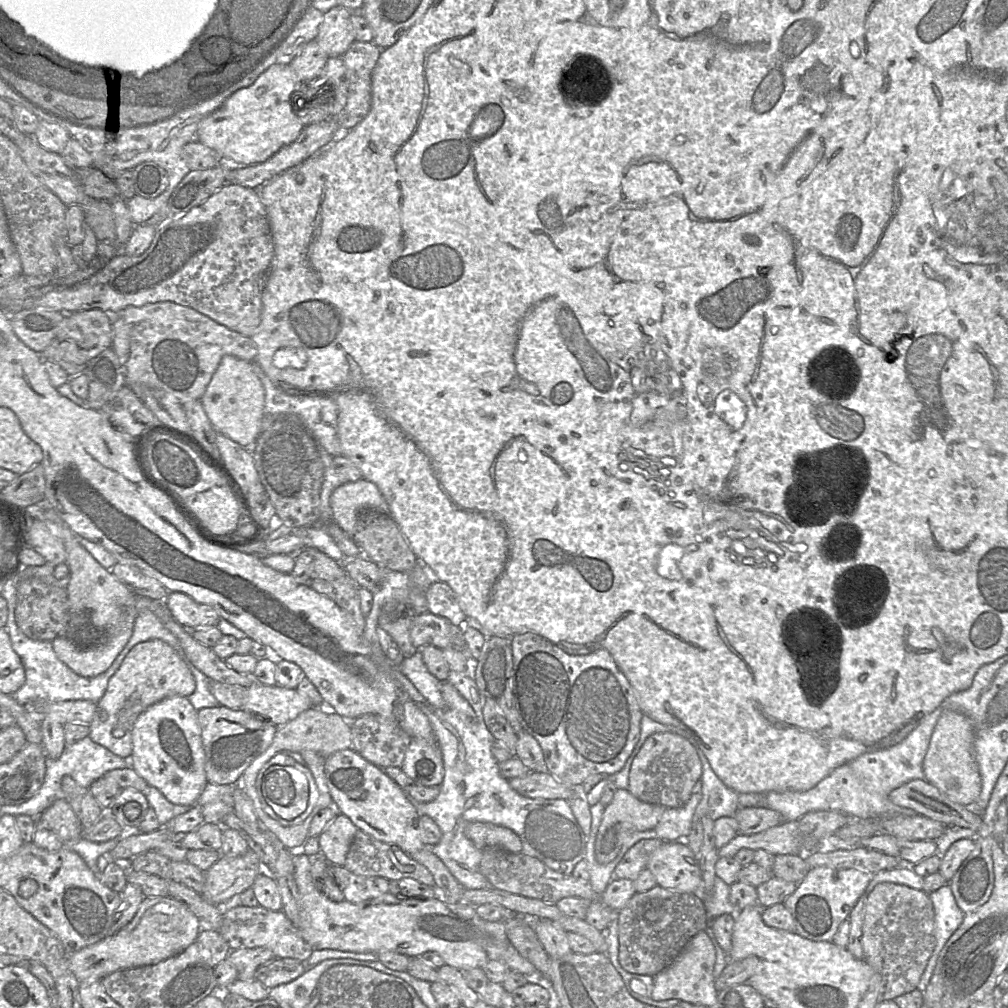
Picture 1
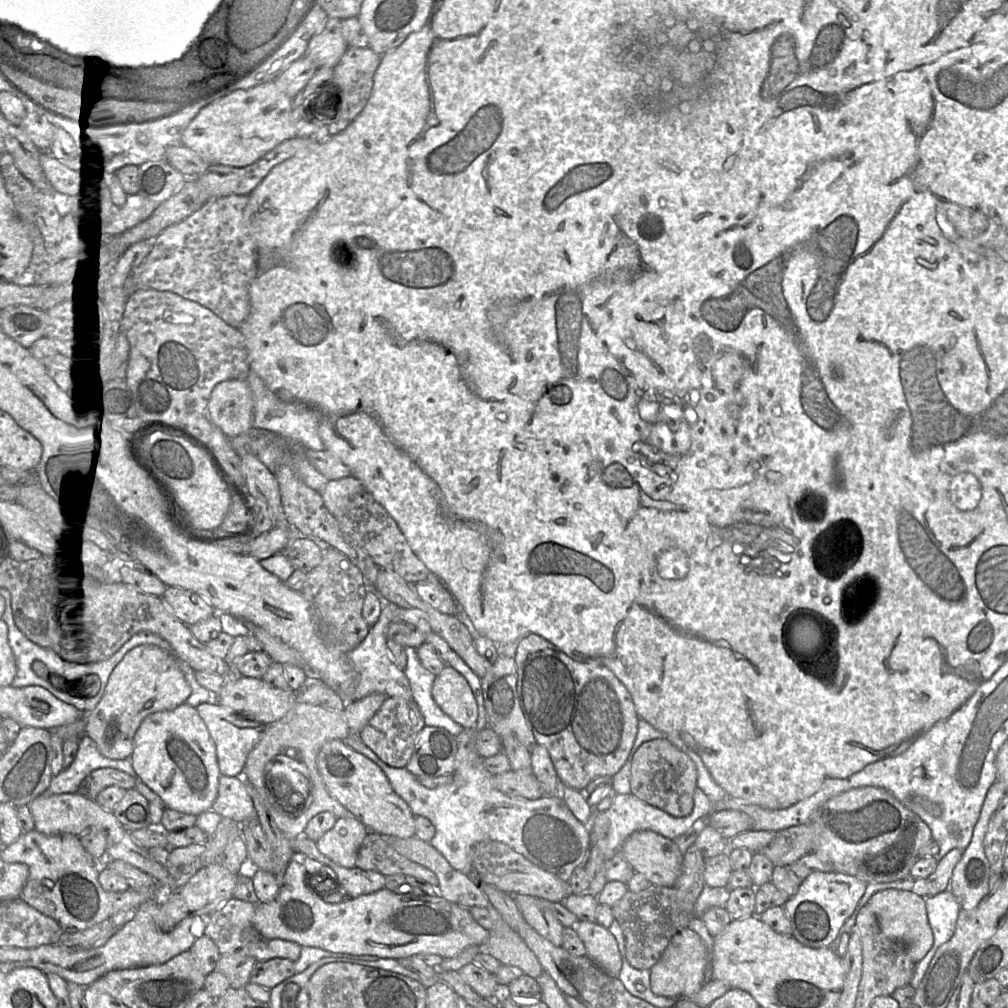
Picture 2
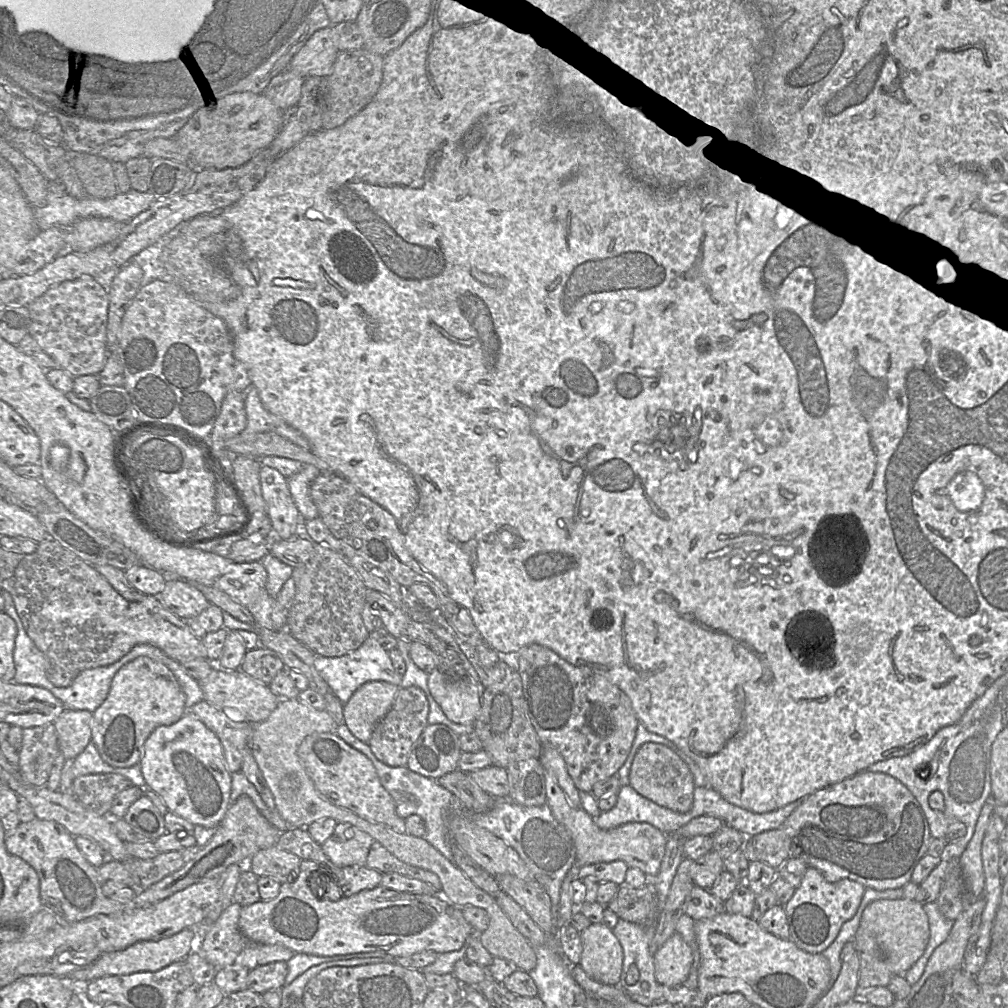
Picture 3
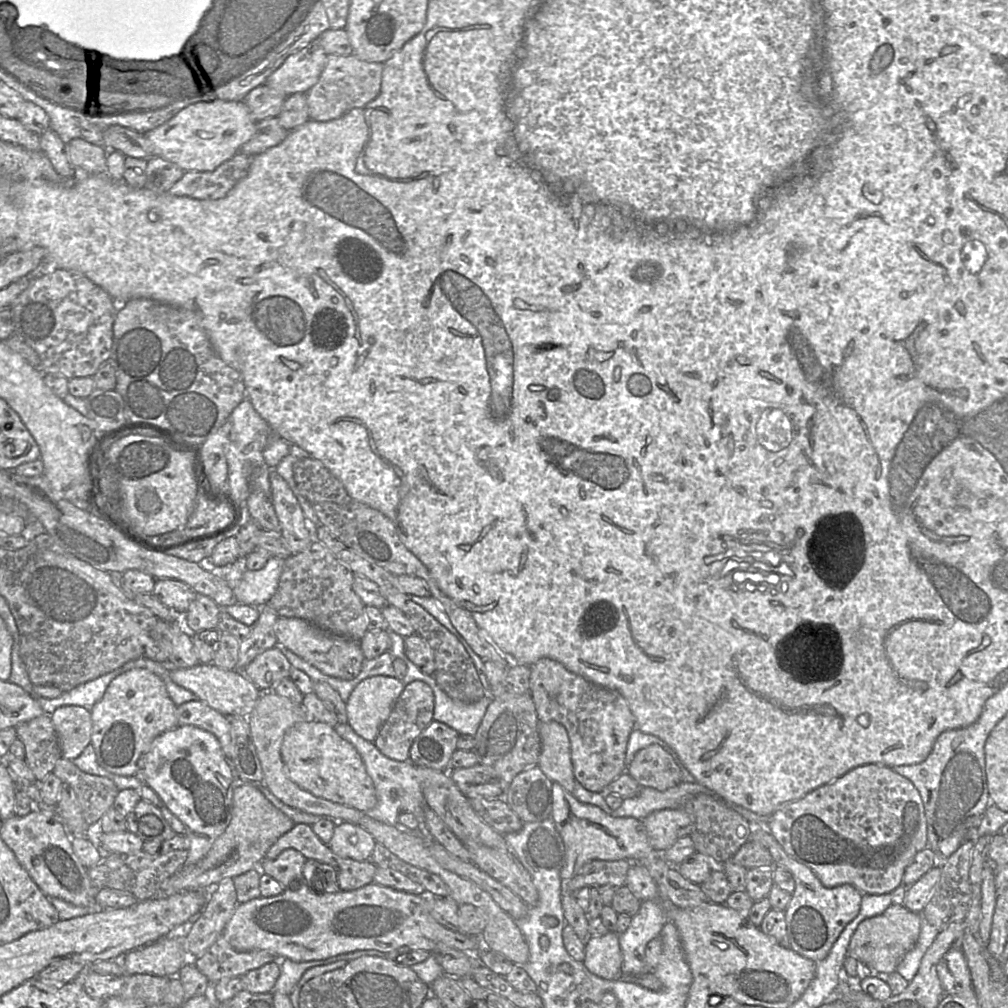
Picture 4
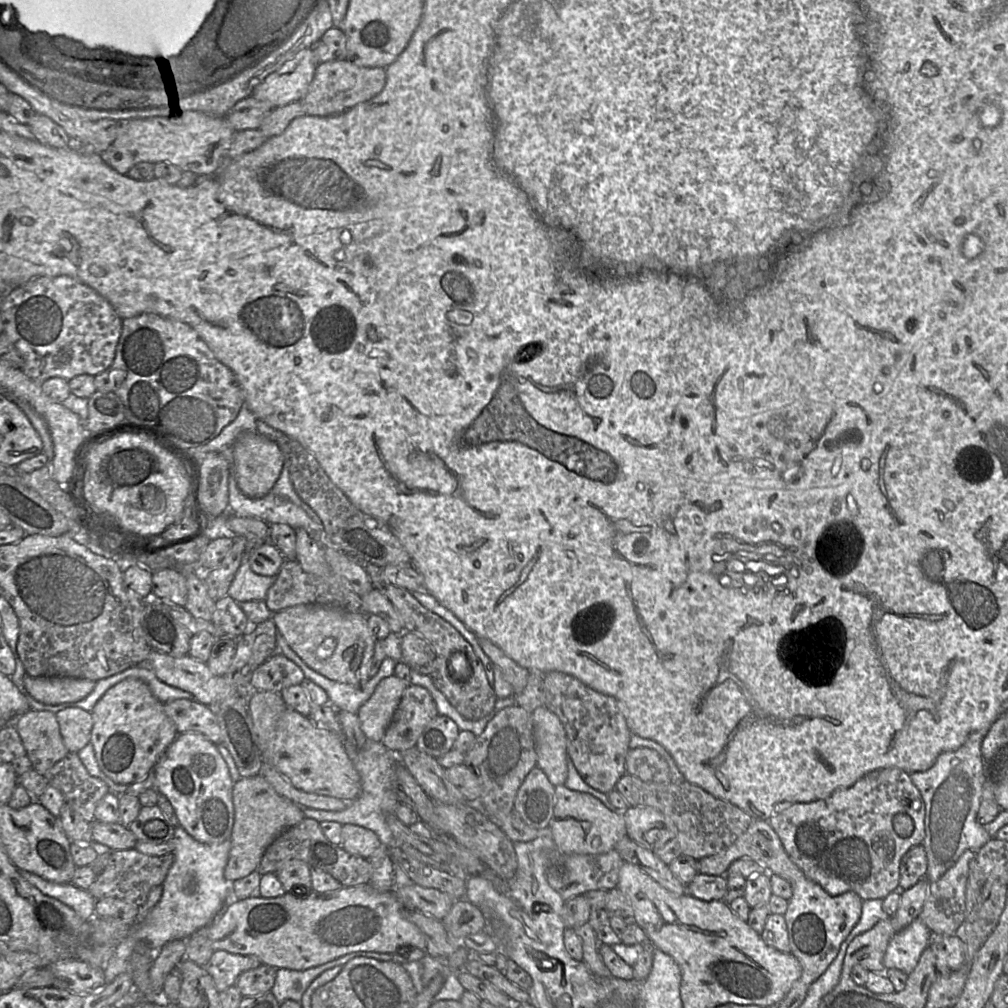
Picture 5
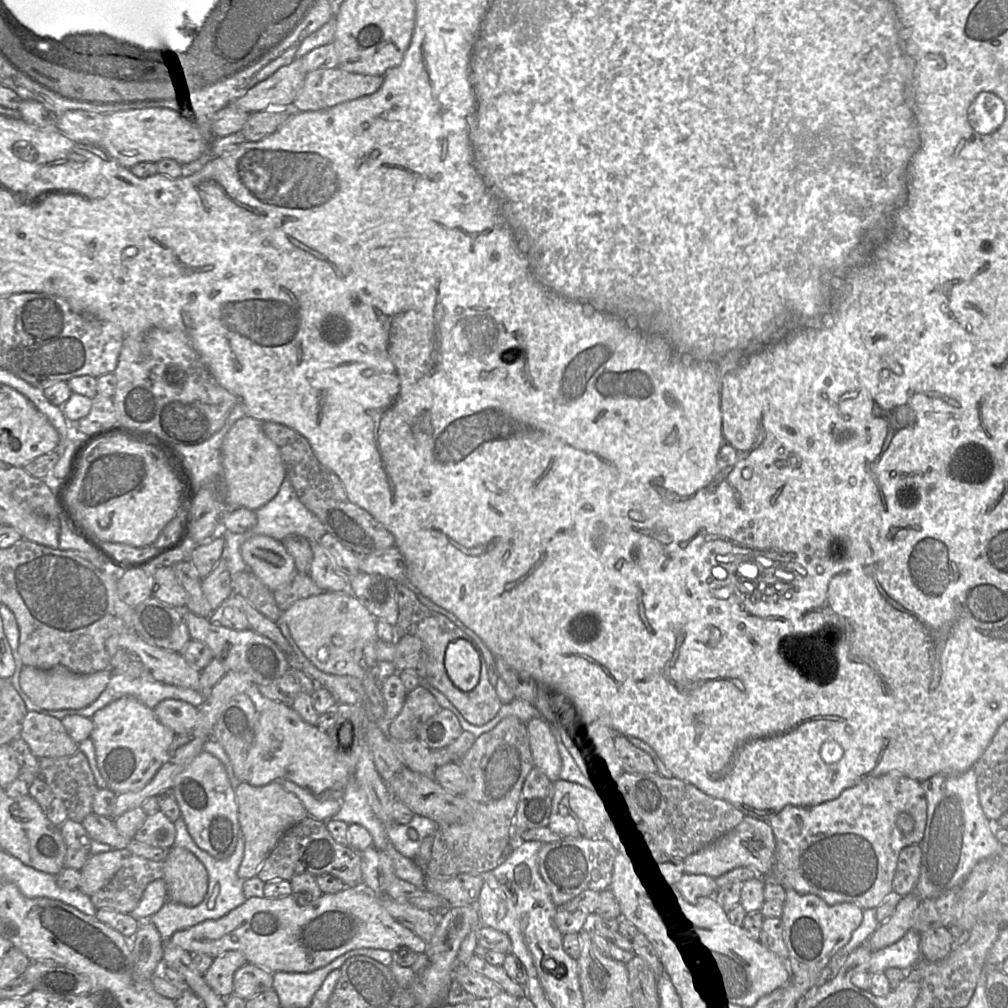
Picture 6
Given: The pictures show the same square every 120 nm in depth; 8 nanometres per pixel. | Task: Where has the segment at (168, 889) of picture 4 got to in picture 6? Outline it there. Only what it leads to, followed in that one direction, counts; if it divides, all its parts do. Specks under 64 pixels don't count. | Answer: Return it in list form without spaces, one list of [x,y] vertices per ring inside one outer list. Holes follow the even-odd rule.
[[[240,781],[234,791],[238,805],[238,822],[245,840],[244,855],[237,875],[246,880],[257,875],[283,833],[304,819],[308,813],[298,797],[287,791],[279,781],[260,786]]]

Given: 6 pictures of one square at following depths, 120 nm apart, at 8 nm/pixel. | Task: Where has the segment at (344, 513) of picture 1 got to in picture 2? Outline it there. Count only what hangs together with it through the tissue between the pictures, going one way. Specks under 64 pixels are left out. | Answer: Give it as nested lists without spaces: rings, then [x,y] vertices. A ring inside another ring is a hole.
[[[349,476],[328,481],[321,493],[324,504],[334,516],[341,515],[351,498],[366,491],[363,483],[356,477]]]

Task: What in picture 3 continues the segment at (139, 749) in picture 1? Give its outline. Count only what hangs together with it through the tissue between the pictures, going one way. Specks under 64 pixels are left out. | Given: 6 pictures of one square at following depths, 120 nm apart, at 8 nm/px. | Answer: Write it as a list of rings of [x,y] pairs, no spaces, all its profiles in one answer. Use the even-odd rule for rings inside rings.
[[[186,712],[176,723],[155,728],[144,743],[139,766],[146,787],[161,797],[168,811],[207,828],[216,828],[224,818],[230,805],[231,774],[225,764],[223,747],[216,734],[192,714]]]

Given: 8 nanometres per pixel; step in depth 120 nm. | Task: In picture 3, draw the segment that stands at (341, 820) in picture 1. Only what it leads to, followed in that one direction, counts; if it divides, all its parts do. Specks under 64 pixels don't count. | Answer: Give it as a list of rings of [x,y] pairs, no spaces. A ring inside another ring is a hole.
[[[338,822],[331,836],[321,844],[324,854],[338,867],[363,866],[375,840],[367,832],[348,822]],[[352,829],[354,837],[347,839],[345,830]]]

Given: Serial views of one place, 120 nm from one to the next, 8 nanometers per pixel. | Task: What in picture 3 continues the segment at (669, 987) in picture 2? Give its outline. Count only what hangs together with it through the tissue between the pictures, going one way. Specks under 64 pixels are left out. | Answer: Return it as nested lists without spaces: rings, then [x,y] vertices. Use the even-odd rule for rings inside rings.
[[[675,932],[654,956],[655,977],[664,986],[678,986],[685,982],[693,964],[693,951]]]

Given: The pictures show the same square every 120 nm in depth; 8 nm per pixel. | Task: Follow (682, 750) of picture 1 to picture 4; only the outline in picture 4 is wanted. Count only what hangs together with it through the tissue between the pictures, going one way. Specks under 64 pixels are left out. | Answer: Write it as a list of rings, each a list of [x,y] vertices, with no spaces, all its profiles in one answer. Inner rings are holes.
[[[651,744],[637,751],[625,772],[640,787],[651,787],[660,792],[682,782],[680,767],[659,744]]]

